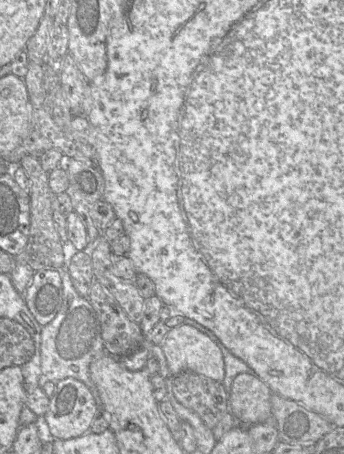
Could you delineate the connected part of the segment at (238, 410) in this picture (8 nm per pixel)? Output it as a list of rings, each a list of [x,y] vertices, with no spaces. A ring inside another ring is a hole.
[[[238,374],[228,395],[228,410],[237,425],[252,426],[271,418],[272,391],[255,374]]]

